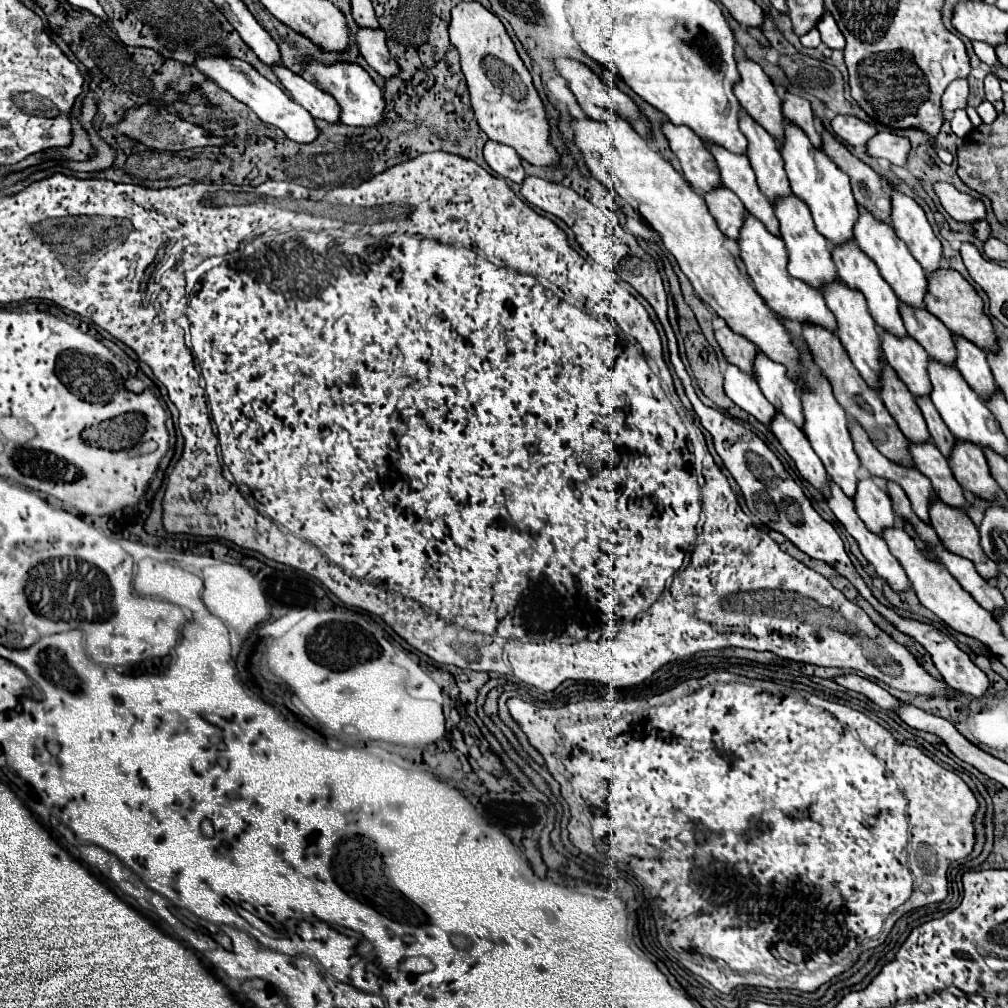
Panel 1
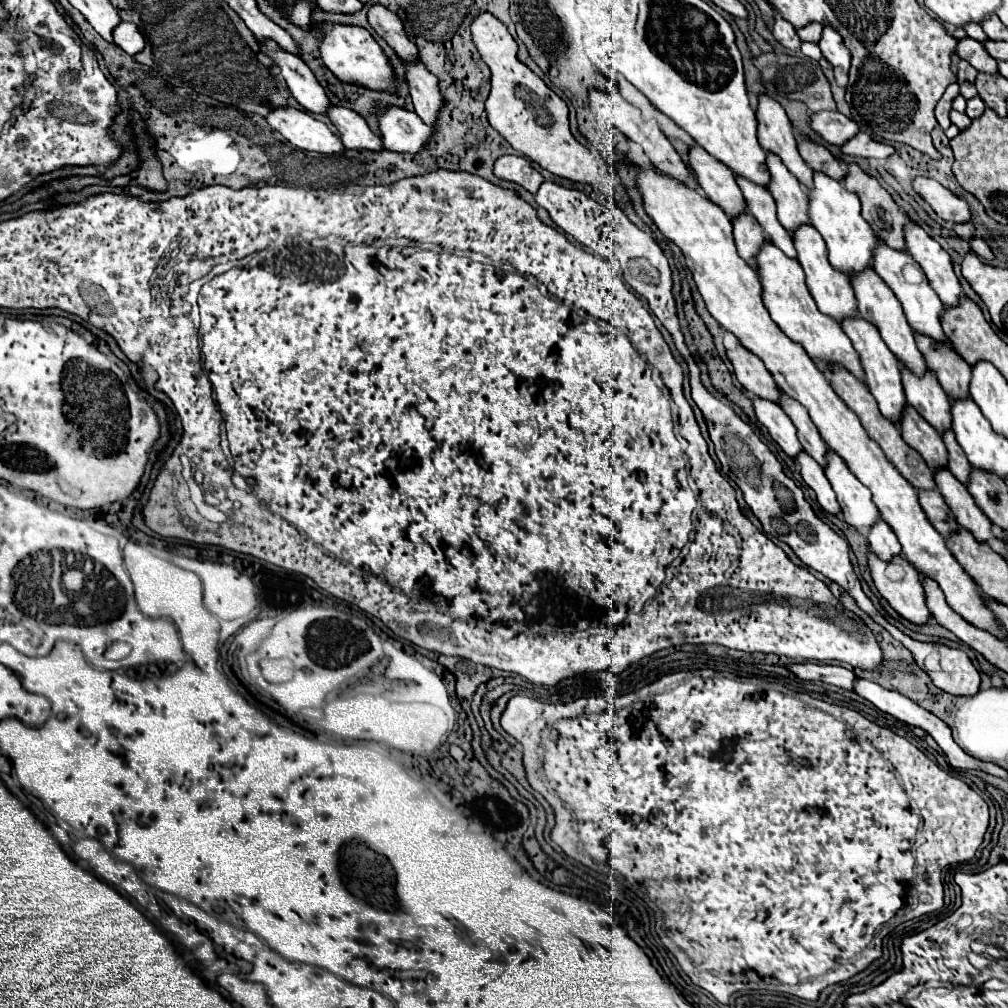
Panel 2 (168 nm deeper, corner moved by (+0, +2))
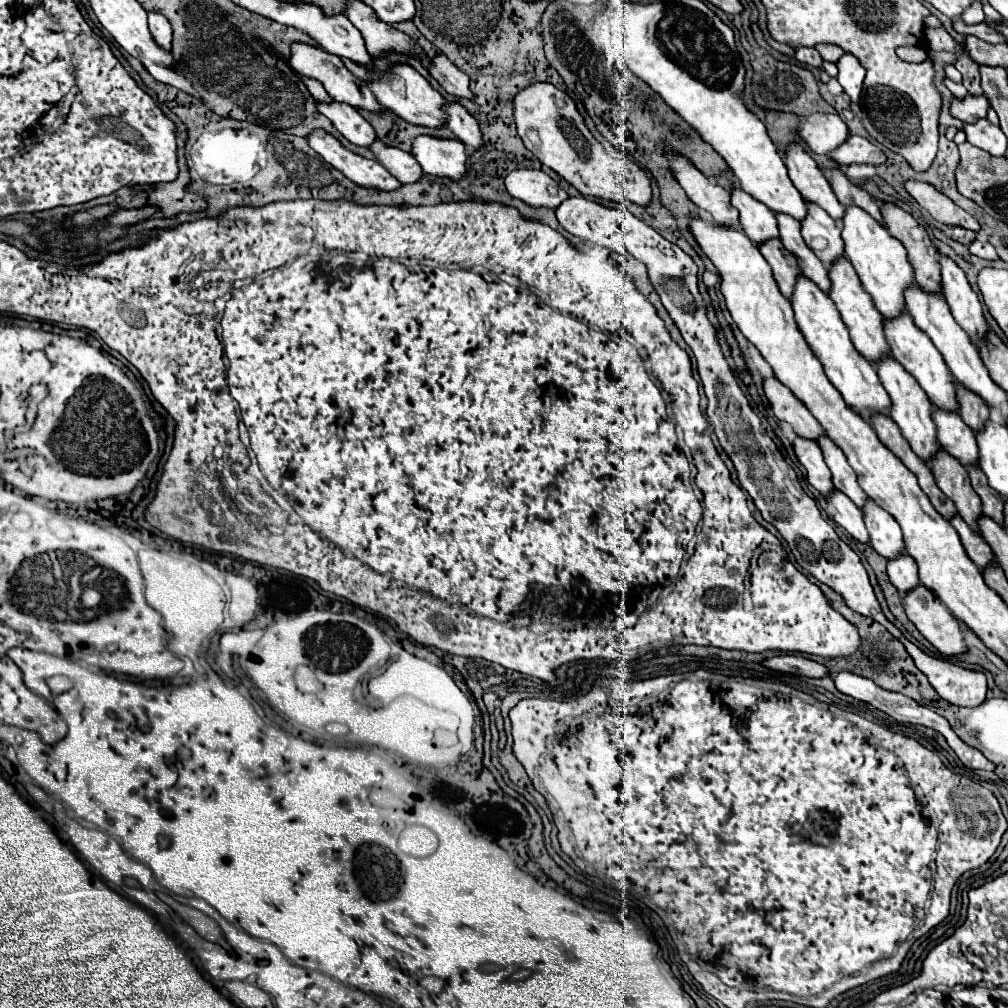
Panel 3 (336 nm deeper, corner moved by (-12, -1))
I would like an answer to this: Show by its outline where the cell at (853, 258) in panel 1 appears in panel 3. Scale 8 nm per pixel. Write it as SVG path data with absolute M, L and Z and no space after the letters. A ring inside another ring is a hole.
M900 313L894 319L884 319L884 335L890 345L892 357L896 357L896 361L900 361L902 367L918 381L918 385L926 391L930 401L942 409L952 409L952 411L958 409L952 375L942 359L940 351L936 351L934 343L928 339L928 335L924 335L924 331L920 331L920 327L916 327L912 317L908 313Z

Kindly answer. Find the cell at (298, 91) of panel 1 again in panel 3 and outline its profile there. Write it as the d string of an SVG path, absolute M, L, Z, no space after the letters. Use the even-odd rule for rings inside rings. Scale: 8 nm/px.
M380 139L372 141L370 151L374 153L376 161L380 165L384 165L400 183L412 183L414 179L422 177L420 165L416 163L416 159L412 159L410 153L406 153L406 151L402 151L398 147L386 145Z

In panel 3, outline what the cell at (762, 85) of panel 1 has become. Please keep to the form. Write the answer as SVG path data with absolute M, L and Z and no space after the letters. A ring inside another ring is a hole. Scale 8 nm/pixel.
M790 143L786 147L784 163L788 167L792 183L802 193L802 197L806 201L818 203L836 221L840 221L840 215L844 215L844 205L836 199L834 191L830 189L824 171L816 165L816 161L804 151L800 143Z

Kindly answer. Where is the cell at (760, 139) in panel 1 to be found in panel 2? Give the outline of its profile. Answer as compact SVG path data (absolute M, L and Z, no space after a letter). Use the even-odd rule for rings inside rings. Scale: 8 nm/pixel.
M768 152L768 168L772 174L768 190L776 200L778 220L790 234L794 234L796 228L810 224L810 220L808 220L808 192L788 172L788 168L784 168L782 160L778 160L778 156L774 156L770 152Z

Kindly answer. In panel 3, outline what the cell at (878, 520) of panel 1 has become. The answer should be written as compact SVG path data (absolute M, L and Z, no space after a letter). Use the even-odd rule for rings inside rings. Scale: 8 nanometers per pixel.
M900 553L888 561L888 577L900 593L908 593L912 587L920 585L916 561L908 553Z

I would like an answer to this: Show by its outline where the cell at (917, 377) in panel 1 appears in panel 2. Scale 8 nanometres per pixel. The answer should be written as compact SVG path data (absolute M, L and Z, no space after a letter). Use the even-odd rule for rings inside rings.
M902 368L904 392L908 404L924 418L930 426L934 426L940 434L952 428L952 414L950 414L950 400L944 392L940 392L940 384L936 376L926 370L922 378L914 376L910 370Z

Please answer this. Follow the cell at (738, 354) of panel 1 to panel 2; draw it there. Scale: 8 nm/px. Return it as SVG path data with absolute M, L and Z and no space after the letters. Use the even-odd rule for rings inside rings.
M738 346L734 350L728 350L728 358L734 366L734 374L738 378L738 382L752 394L756 394L758 398L776 402L780 400L780 388L776 386L772 374L766 370L764 362L758 360L758 356L754 356L750 350L746 350L744 346Z

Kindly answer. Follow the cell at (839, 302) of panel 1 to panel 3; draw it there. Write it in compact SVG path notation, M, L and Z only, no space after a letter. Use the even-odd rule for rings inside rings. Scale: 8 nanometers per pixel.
M892 355L882 357L880 363L876 363L876 371L878 371L878 377L880 377L884 389L888 391L888 395L892 399L890 417L900 427L902 437L910 443L912 451L918 457L922 457L924 461L928 461L940 449L940 443L936 439L936 425L930 417L932 403L928 401L928 395L924 395L924 391L920 391L920 385L916 383L916 379L912 379L912 375L908 375L908 371L904 371L904 367L900 367L900 363L896 363L896 359Z

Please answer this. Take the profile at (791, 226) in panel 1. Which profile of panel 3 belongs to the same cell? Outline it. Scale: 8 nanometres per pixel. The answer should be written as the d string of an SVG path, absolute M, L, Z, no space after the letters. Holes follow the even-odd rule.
M838 257L834 263L830 263L828 267L828 277L830 277L830 299L834 301L844 325L850 331L852 343L854 347L858 347L858 351L870 361L876 363L884 353L890 351L886 339L884 339L884 331L882 331L882 315L880 311L876 311L870 295L860 287L860 281L856 279L856 271L852 267L852 263L846 257Z

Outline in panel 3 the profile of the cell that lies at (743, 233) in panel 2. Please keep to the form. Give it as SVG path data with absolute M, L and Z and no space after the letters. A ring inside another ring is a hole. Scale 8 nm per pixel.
M766 239L764 243L758 245L762 257L768 261L772 267L774 279L782 291L784 297L792 293L792 283L796 283L796 275L800 275L800 267L796 257L784 249L780 239Z

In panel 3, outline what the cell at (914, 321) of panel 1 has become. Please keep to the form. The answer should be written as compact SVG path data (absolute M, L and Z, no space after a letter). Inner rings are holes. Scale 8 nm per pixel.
M954 383L954 387L956 387L956 401L958 401L960 417L970 429L974 431L982 429L984 421L988 419L988 405L984 403L984 399L980 399L980 395L974 395L962 383Z

